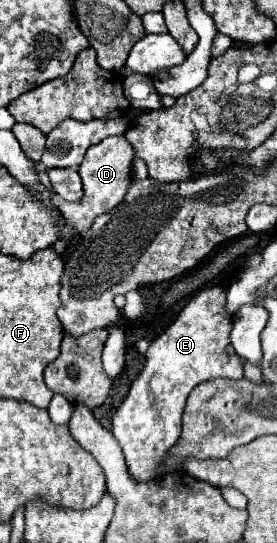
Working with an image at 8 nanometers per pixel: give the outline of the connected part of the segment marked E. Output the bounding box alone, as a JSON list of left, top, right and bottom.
[111,285,243,483]

